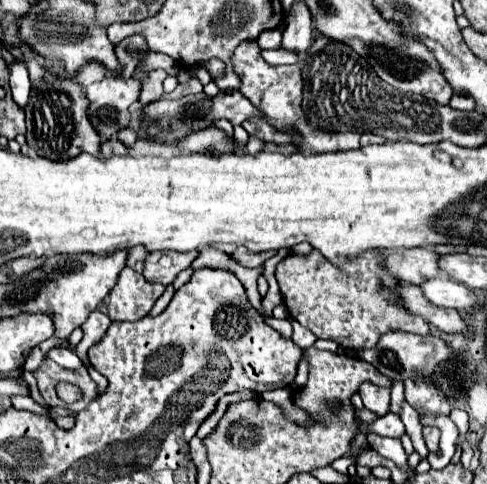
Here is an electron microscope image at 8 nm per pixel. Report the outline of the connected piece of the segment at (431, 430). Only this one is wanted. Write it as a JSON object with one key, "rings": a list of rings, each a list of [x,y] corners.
{"rings":[[[424,427],[422,435],[424,435],[428,451],[436,451],[438,449],[438,439],[440,439],[440,431],[436,427]]]}

